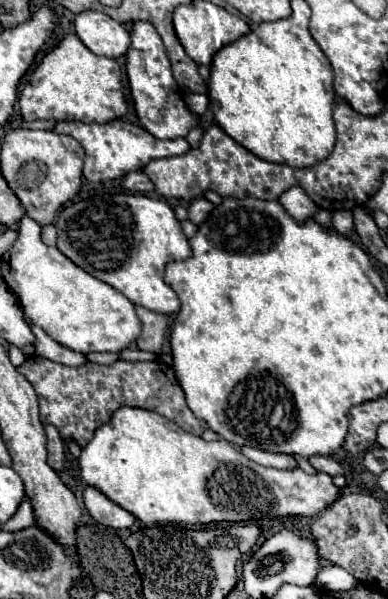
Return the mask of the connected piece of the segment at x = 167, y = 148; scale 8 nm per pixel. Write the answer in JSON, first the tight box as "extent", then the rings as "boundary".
{"extent":[52,120,190,182],"boundary":[[[114,120],[114,122],[106,122],[106,124],[56,122],[56,126],[52,130],[56,130],[58,134],[72,136],[84,148],[84,152],[86,152],[86,172],[84,172],[84,176],[90,182],[116,180],[116,178],[122,178],[122,176],[126,176],[130,172],[142,170],[152,160],[186,154],[186,150],[190,150],[190,146],[188,146],[188,142],[184,138],[156,140],[142,126],[136,126],[136,124],[130,124],[130,122],[124,122],[124,120]]]}

